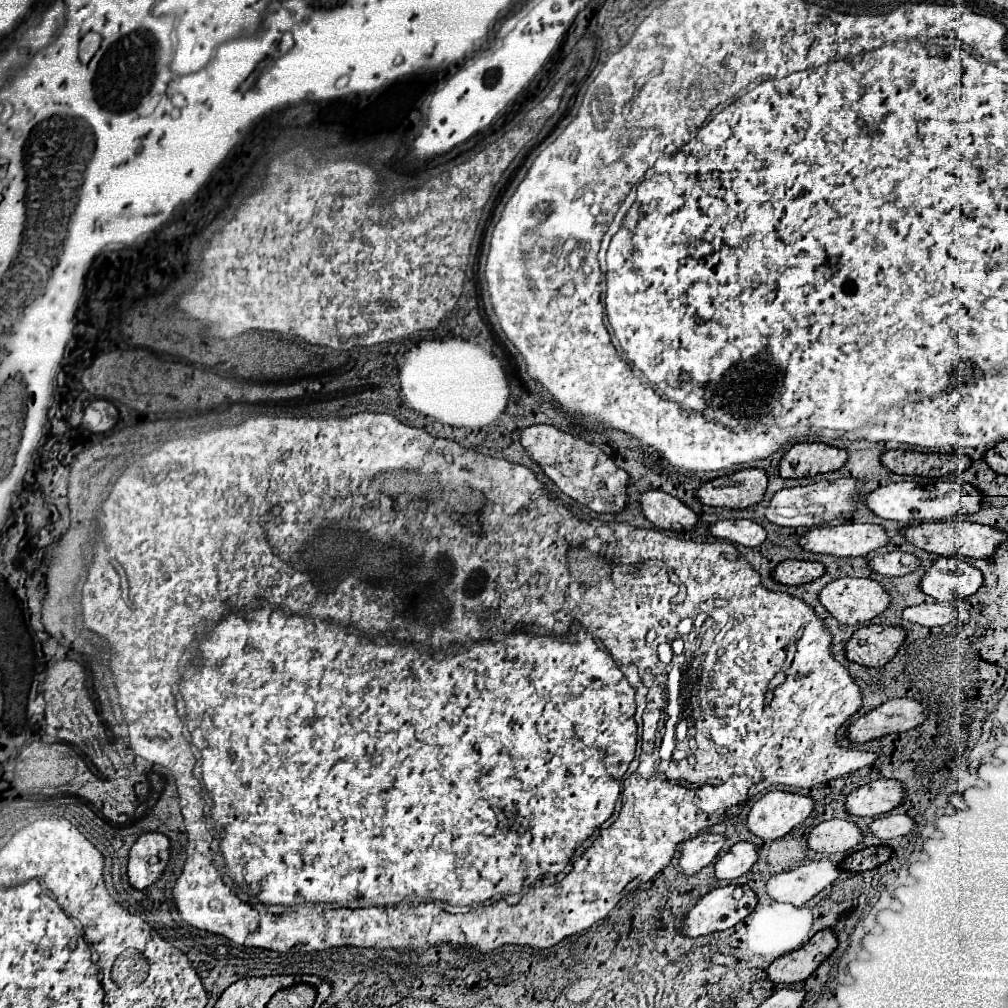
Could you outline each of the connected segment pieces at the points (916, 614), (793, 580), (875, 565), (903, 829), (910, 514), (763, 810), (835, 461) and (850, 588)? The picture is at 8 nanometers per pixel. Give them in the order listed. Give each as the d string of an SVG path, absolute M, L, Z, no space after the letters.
M918 604L912 608L906 608L902 614L904 620L910 620L920 626L944 626L952 620L960 620L962 624L970 622L970 614L966 606L952 606L952 604Z
M784 560L772 572L776 582L782 584L808 584L820 578L826 572L822 562L804 562L804 560Z
M888 552L884 556L870 558L870 568L882 576L906 576L920 568L920 558L908 552Z
M886 814L882 818L876 818L870 824L870 830L878 838L898 838L916 828L916 822L908 814Z
M912 480L906 482L896 482L888 486L880 486L872 494L868 494L868 506L870 510L880 516L880 518L890 518L898 522L912 522L912 520L942 520L942 518L952 518L954 514L974 514L982 510L984 506L984 494L976 486L966 486L972 490L972 494L964 492L960 482L950 482L950 480L940 480L932 484L918 484Z
M770 790L752 806L746 822L752 834L764 840L776 840L802 824L812 810L814 800L810 796Z
M798 442L780 462L780 476L802 478L840 470L848 460L848 452L822 442Z
M840 578L822 588L820 602L842 624L866 624L890 606L890 594L870 578Z

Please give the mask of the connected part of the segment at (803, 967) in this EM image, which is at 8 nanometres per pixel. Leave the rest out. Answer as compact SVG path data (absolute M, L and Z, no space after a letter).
M832 928L816 932L808 944L774 960L768 968L768 980L772 982L798 982L808 978L834 950L838 948L838 938Z

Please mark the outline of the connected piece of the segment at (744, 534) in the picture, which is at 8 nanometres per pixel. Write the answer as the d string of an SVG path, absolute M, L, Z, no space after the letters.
M722 520L712 524L710 532L740 546L760 546L766 540L766 530L750 520Z

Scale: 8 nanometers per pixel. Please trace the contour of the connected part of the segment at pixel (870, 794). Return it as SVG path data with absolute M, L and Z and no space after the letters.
M874 780L860 786L846 798L846 810L856 816L880 816L896 808L906 798L906 786L900 780Z

